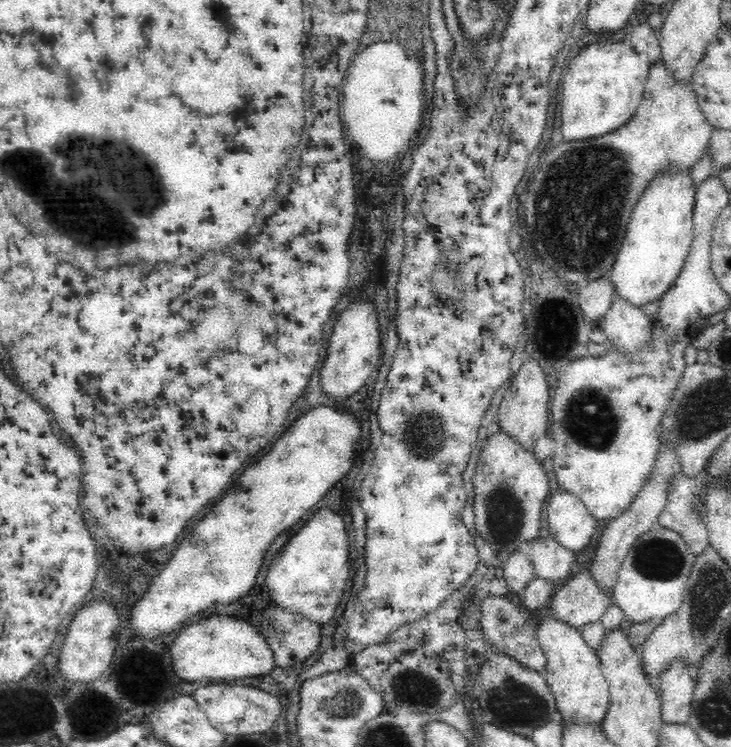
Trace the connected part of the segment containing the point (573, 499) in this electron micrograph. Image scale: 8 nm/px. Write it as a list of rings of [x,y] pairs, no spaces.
[[[559,490],[548,503],[549,534],[565,550],[584,552],[596,530],[596,519],[577,496]]]

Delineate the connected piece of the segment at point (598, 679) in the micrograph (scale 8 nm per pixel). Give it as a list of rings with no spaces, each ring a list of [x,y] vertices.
[[[549,613],[537,625],[536,637],[545,654],[545,679],[555,696],[555,705],[562,722],[601,728],[610,697],[597,652],[586,644],[580,631],[551,618]]]

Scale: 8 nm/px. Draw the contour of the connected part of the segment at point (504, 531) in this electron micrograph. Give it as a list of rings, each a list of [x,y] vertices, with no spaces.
[[[501,432],[487,438],[474,476],[473,518],[476,532],[484,539],[494,556],[504,556],[506,564],[512,554],[522,551],[522,546],[539,538],[540,512],[548,496],[548,480],[542,464],[532,453],[518,447],[515,440]]]

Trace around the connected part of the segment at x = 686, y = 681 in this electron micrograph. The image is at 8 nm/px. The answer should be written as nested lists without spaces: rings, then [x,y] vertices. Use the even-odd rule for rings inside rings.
[[[674,662],[660,678],[661,717],[665,724],[689,724],[694,692],[693,672]]]

